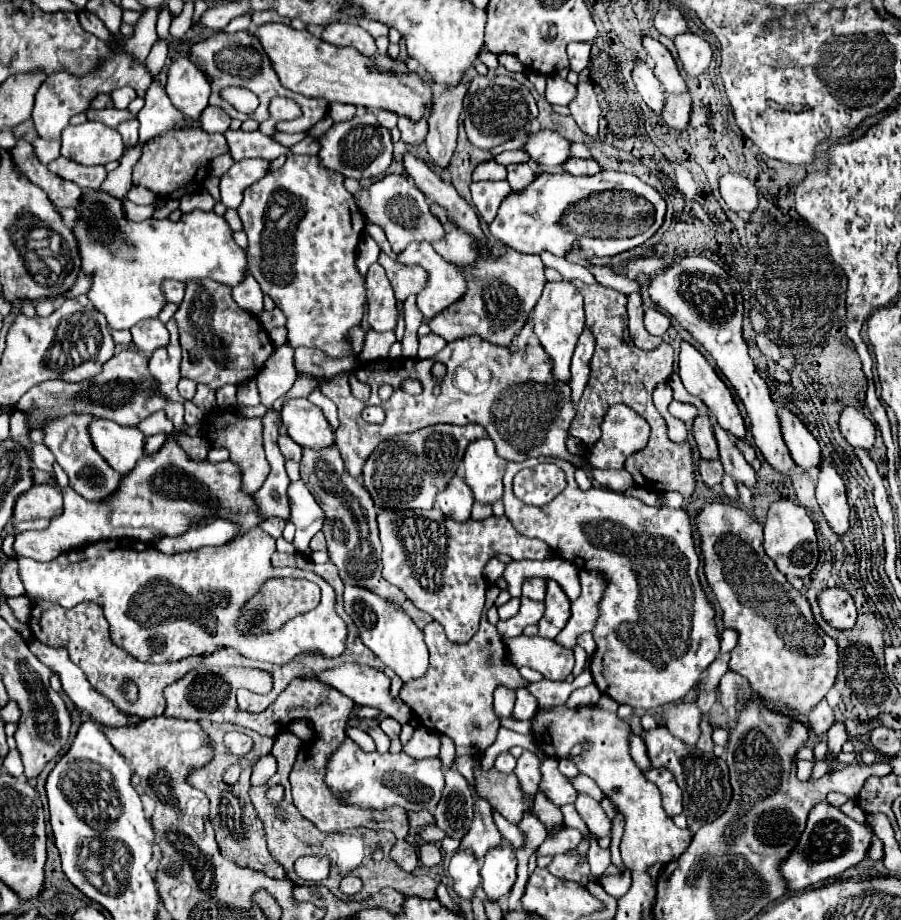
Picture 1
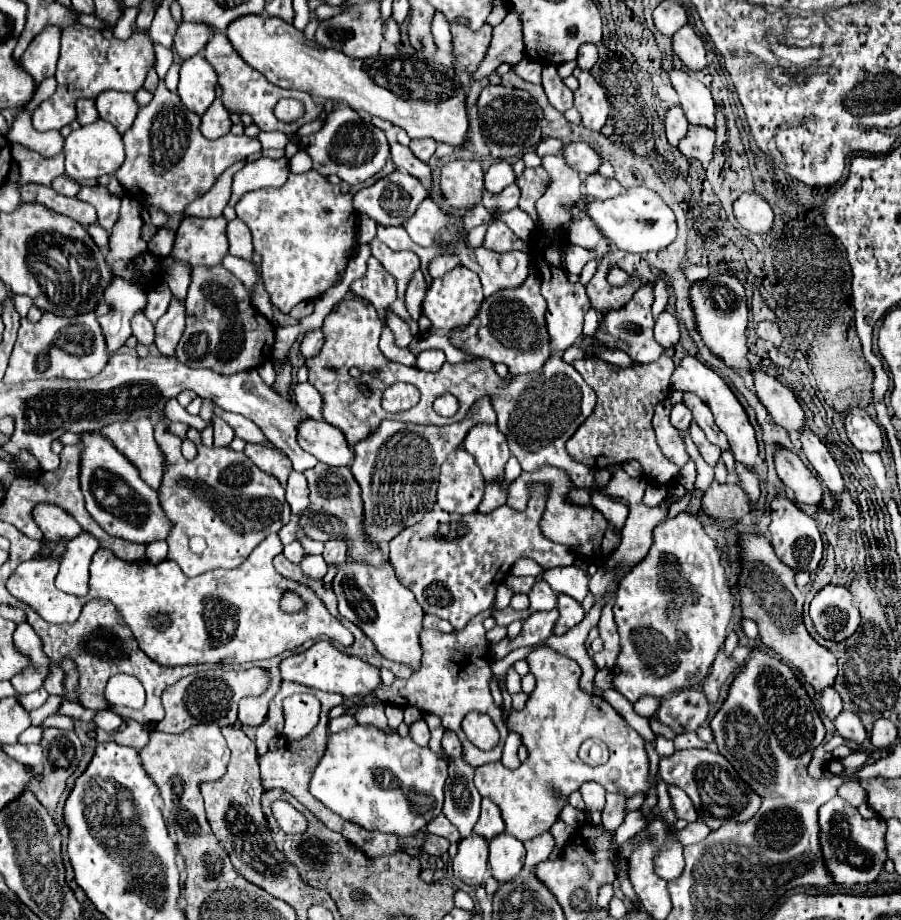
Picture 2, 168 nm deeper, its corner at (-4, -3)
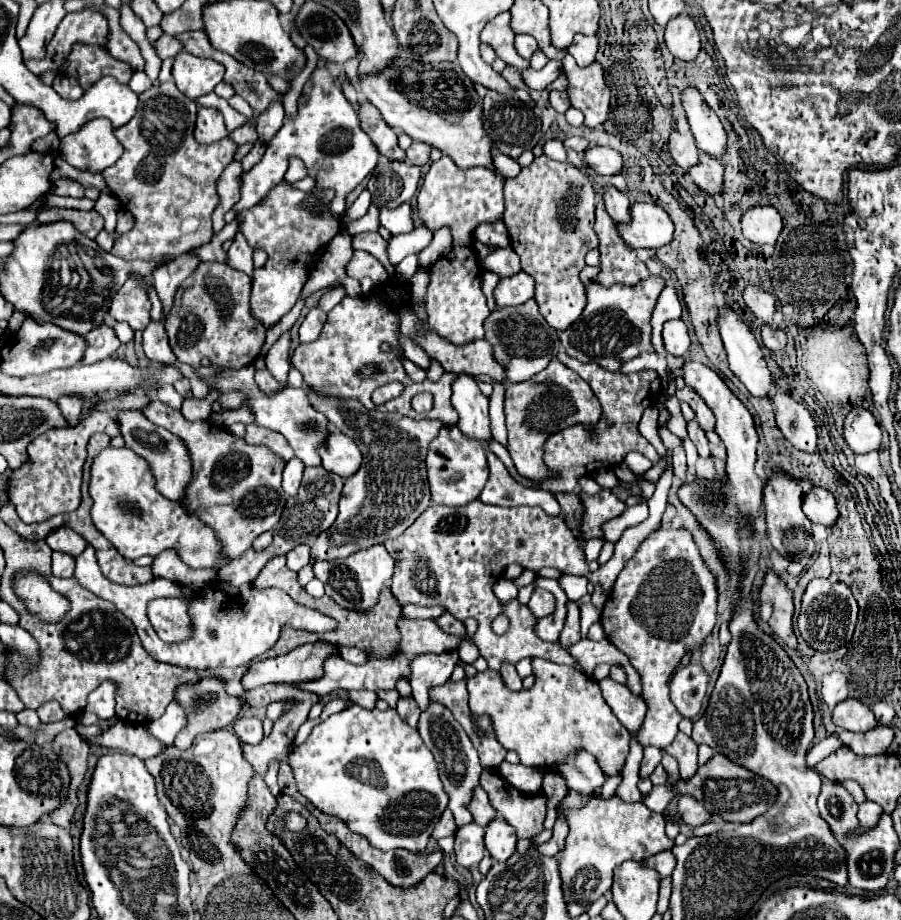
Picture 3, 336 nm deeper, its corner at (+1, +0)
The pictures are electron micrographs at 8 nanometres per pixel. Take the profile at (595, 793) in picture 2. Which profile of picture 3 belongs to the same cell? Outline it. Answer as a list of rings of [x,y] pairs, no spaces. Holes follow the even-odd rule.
[[[578,750],[576,754],[568,756],[562,764],[556,766],[556,772],[566,780],[570,790],[580,794],[598,792],[606,780],[596,758],[586,750]]]

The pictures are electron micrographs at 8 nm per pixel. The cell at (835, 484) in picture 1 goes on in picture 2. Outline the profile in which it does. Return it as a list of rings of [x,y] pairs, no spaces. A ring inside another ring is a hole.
[[[805,429],[799,439],[803,443],[805,457],[809,459],[809,463],[817,471],[817,477],[831,491],[833,497],[839,497],[845,491],[845,483],[843,483],[843,475],[841,475],[835,459],[831,457],[829,449],[809,429]]]

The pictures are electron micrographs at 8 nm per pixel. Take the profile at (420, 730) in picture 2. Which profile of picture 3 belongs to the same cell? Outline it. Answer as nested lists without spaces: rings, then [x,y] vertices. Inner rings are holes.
[[[410,696],[410,698],[398,698],[398,704],[396,704],[396,710],[398,710],[398,714],[412,726],[412,728],[416,728],[416,724],[418,724],[418,716],[420,716],[420,708],[418,708],[418,704],[414,702],[414,698]]]

